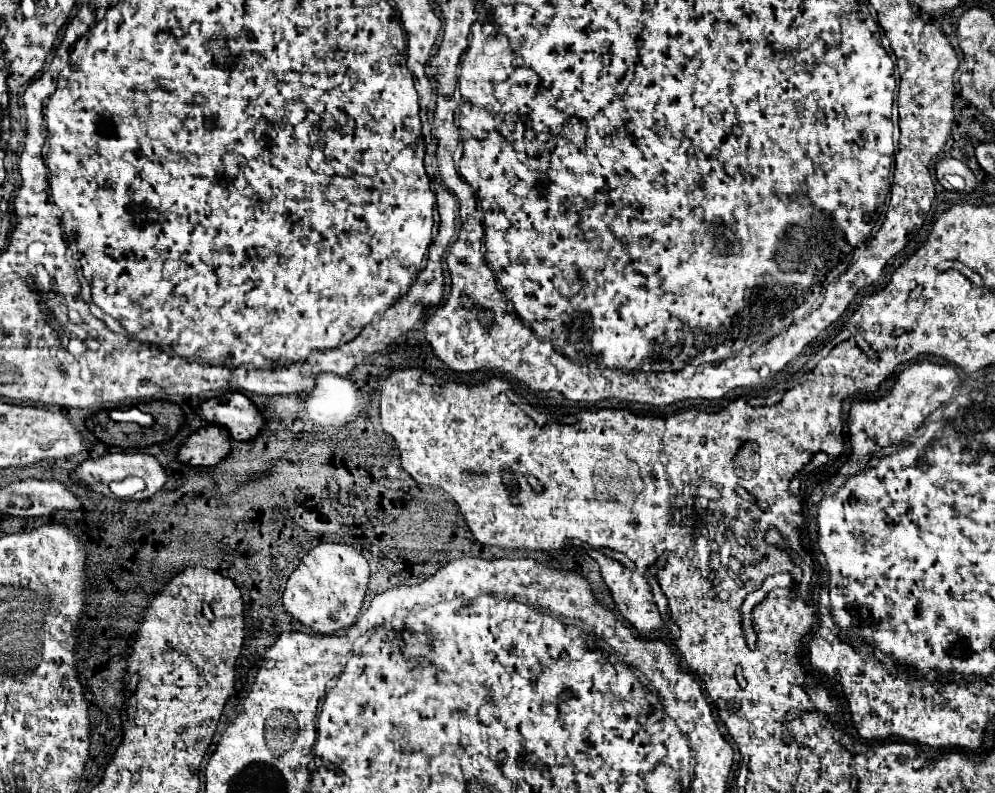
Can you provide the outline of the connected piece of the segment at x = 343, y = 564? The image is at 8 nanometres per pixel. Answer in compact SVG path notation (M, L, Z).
M320 542L302 558L298 568L290 574L282 596L284 608L294 620L302 622L316 634L332 634L350 628L360 612L368 576L368 562L354 546Z

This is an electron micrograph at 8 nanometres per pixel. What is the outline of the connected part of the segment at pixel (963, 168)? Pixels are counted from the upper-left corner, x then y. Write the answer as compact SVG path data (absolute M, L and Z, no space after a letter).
M944 158L944 160L940 160L936 164L936 176L938 176L938 180L942 182L942 178L946 174L960 174L966 180L966 188L970 192L976 190L976 176L974 176L974 172L964 162L960 162L956 158Z

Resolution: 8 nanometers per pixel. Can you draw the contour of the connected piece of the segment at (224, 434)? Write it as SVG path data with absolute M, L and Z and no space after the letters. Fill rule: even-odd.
M208 424L194 432L178 450L178 460L188 466L216 466L230 454L230 434L224 426Z

